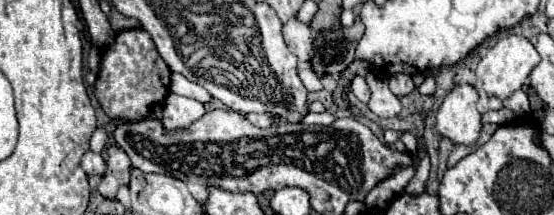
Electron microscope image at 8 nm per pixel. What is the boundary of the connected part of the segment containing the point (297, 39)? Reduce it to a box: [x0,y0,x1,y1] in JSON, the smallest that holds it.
[283,17,313,63]

